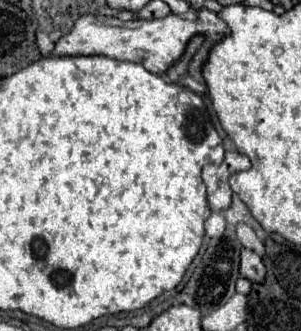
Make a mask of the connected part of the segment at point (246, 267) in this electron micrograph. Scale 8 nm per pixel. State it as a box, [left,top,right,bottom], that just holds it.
[240,249,266,283]

